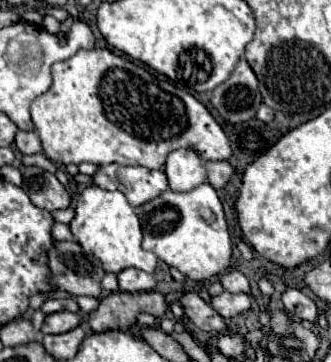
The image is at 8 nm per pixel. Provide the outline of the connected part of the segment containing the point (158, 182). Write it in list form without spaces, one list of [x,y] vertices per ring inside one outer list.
[[[117,163],[101,165],[93,175],[93,183],[101,189],[121,191],[133,207],[155,199],[169,187],[163,171],[151,171],[145,167],[123,167]]]

